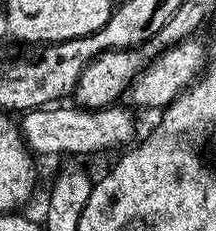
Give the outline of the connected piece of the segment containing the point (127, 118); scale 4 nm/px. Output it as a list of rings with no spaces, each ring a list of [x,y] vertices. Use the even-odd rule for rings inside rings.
[[[122,104],[109,105],[105,109],[85,109],[70,107],[44,107],[29,109],[22,114],[21,132],[32,152],[43,157],[55,157],[58,153],[101,153],[105,149],[126,146],[135,133],[135,117],[130,108],[122,109]]]

